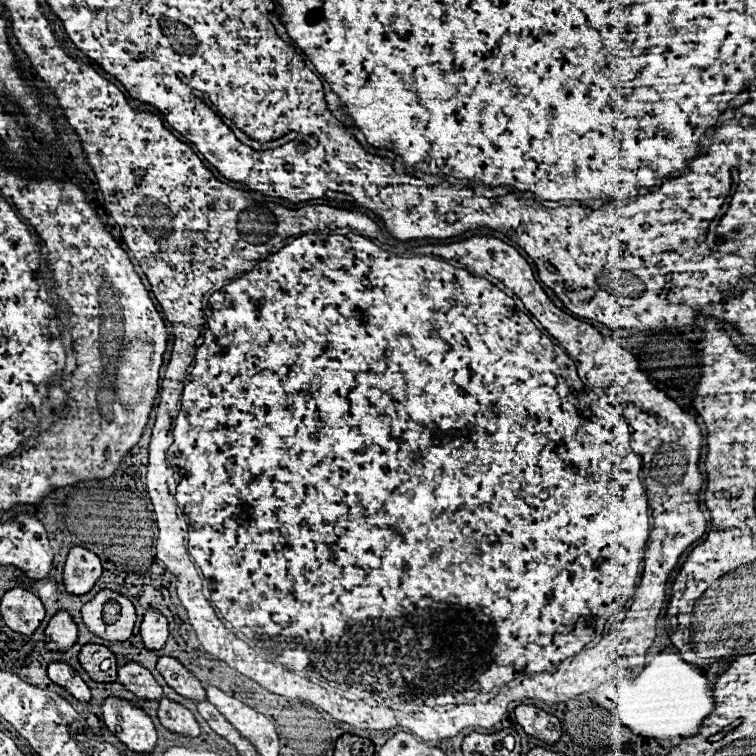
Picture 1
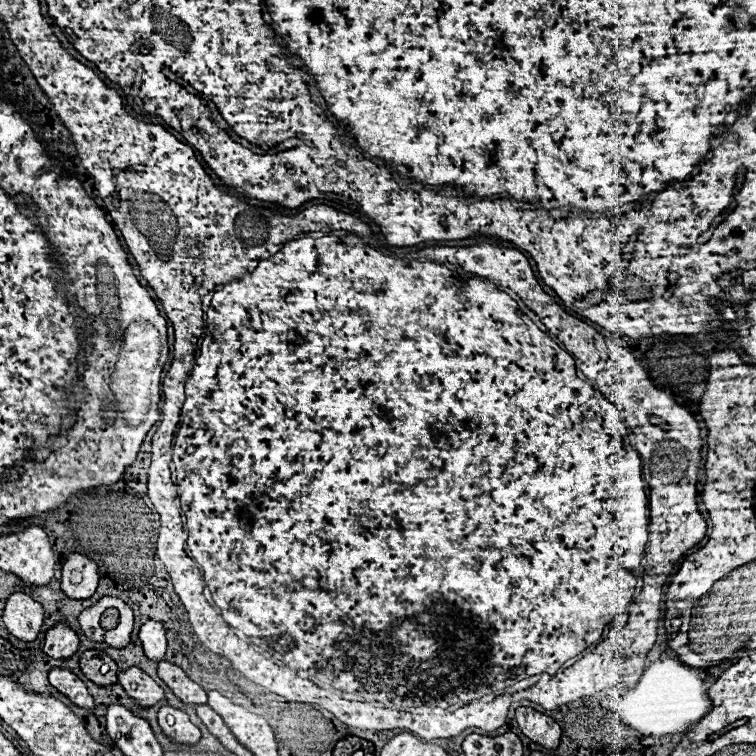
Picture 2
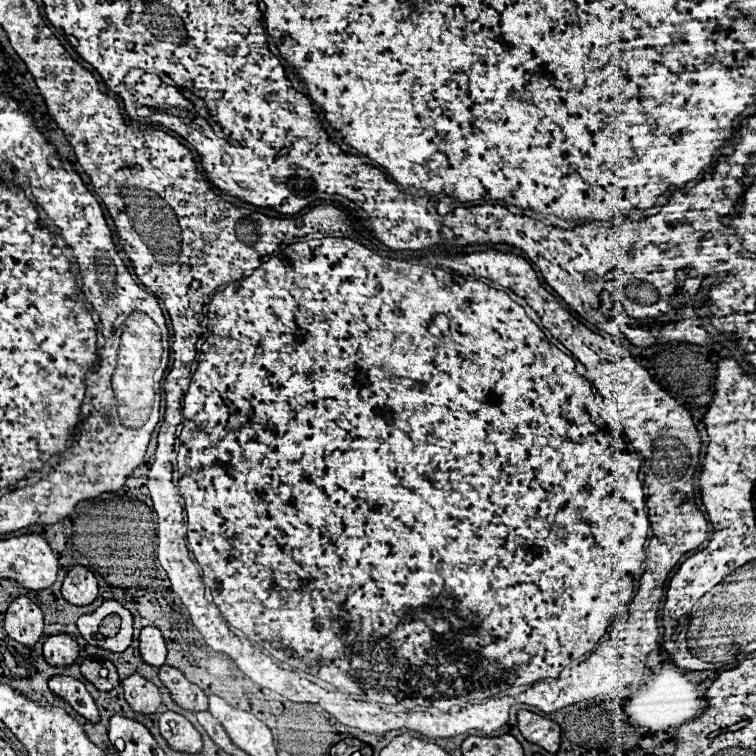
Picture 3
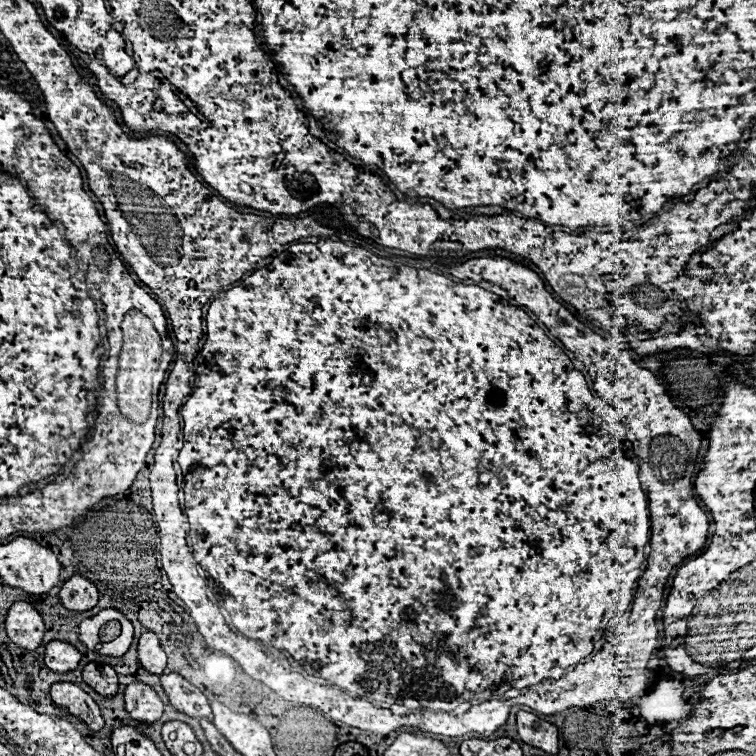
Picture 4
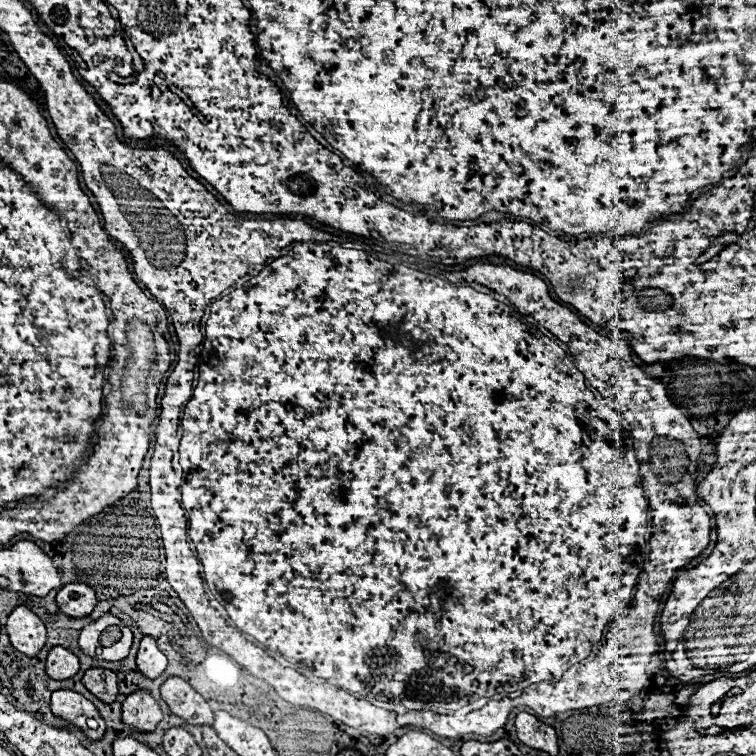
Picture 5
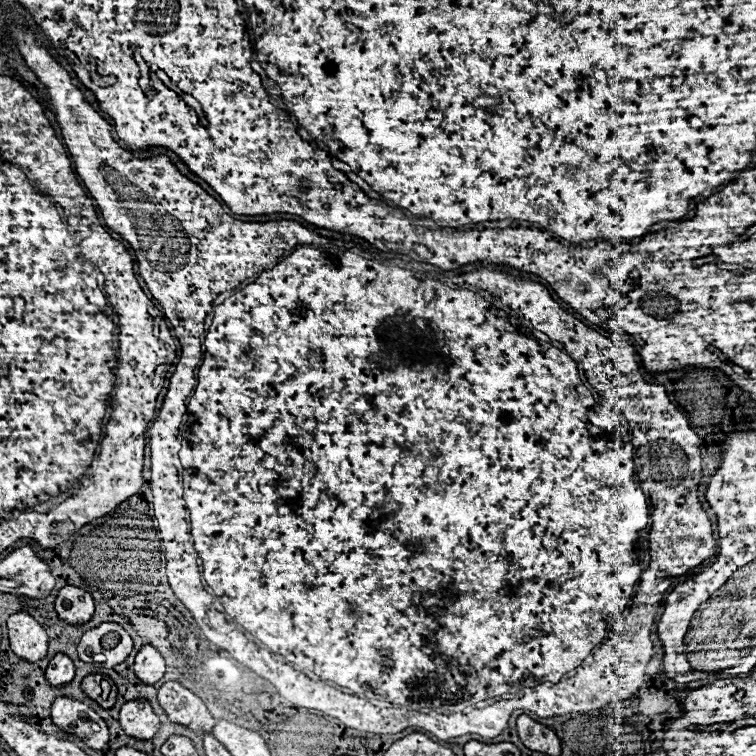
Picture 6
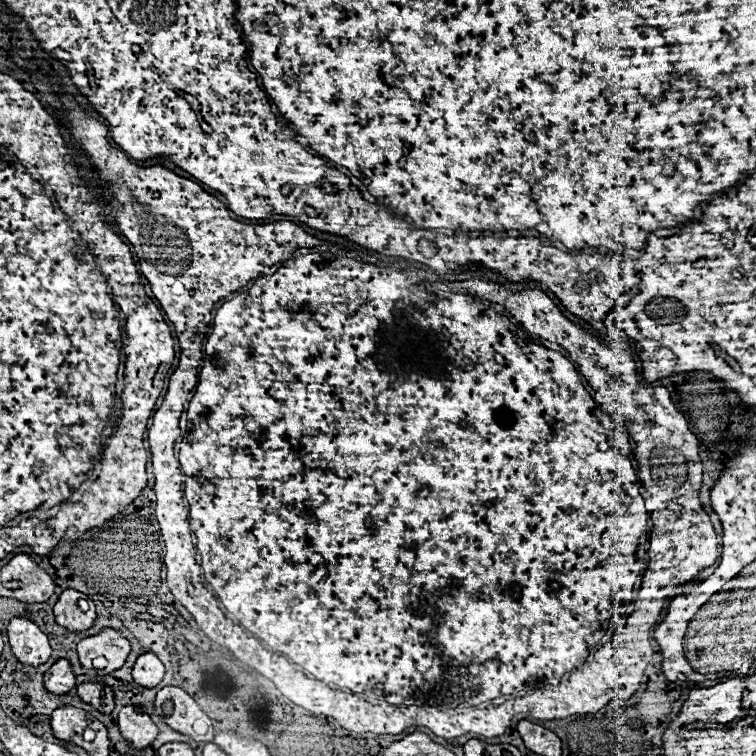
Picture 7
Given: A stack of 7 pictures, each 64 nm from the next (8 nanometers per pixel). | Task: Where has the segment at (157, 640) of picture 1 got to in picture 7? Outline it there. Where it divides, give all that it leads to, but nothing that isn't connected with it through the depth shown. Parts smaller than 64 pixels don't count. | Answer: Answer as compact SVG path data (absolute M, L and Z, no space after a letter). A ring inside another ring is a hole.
M146 652L136 660L132 668L132 678L142 688L154 688L164 678L164 664L158 660L156 654Z

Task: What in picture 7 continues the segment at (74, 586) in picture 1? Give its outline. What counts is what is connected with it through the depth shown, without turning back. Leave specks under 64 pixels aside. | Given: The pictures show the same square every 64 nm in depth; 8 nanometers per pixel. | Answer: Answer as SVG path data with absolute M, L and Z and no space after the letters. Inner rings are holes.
M64 590L54 606L54 614L56 614L56 622L58 626L66 628L68 632L84 632L88 628L94 626L96 622L96 612L94 612L94 604L90 602L90 610L88 612L80 612L78 608L78 600L86 598L82 592L78 590Z

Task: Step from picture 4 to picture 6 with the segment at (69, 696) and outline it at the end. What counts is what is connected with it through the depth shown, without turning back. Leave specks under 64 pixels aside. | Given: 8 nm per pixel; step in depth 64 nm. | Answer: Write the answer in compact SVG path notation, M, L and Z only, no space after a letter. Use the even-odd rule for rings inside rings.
M56 698L52 704L52 722L68 734L80 738L92 750L106 750L108 726L86 704L70 698Z

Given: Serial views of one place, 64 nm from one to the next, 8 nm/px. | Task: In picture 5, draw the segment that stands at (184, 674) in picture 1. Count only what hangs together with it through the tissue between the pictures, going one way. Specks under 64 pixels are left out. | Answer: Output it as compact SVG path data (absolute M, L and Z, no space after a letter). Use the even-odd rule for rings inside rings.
M168 678L160 686L162 700L168 704L170 712L186 720L186 724L192 726L210 726L214 722L214 714L208 706L208 702L192 690L182 678Z

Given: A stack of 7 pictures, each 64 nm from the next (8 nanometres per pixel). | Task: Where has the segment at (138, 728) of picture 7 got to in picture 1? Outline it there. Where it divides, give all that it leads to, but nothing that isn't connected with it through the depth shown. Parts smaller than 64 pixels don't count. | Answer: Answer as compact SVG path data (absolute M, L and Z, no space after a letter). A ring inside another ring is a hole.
M128 662L118 670L118 682L126 686L132 694L142 700L160 700L162 688L156 684L154 676L136 662Z

